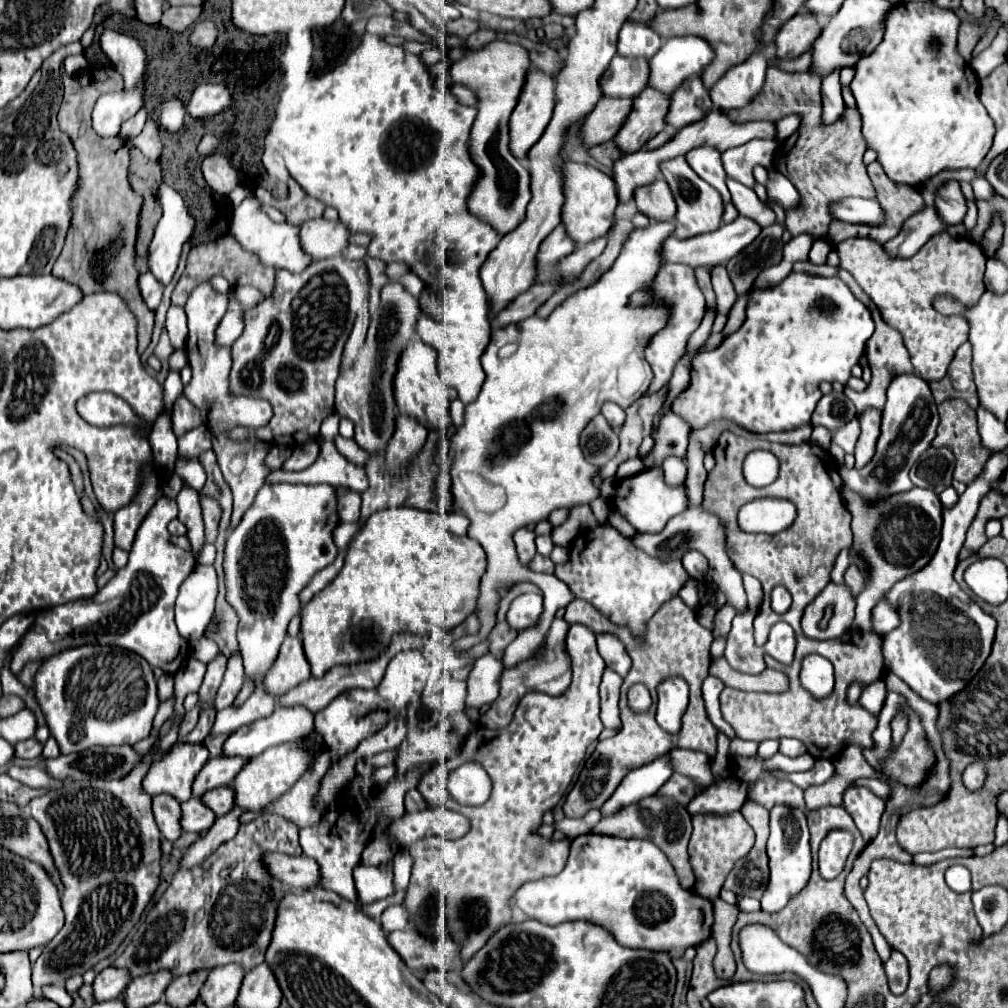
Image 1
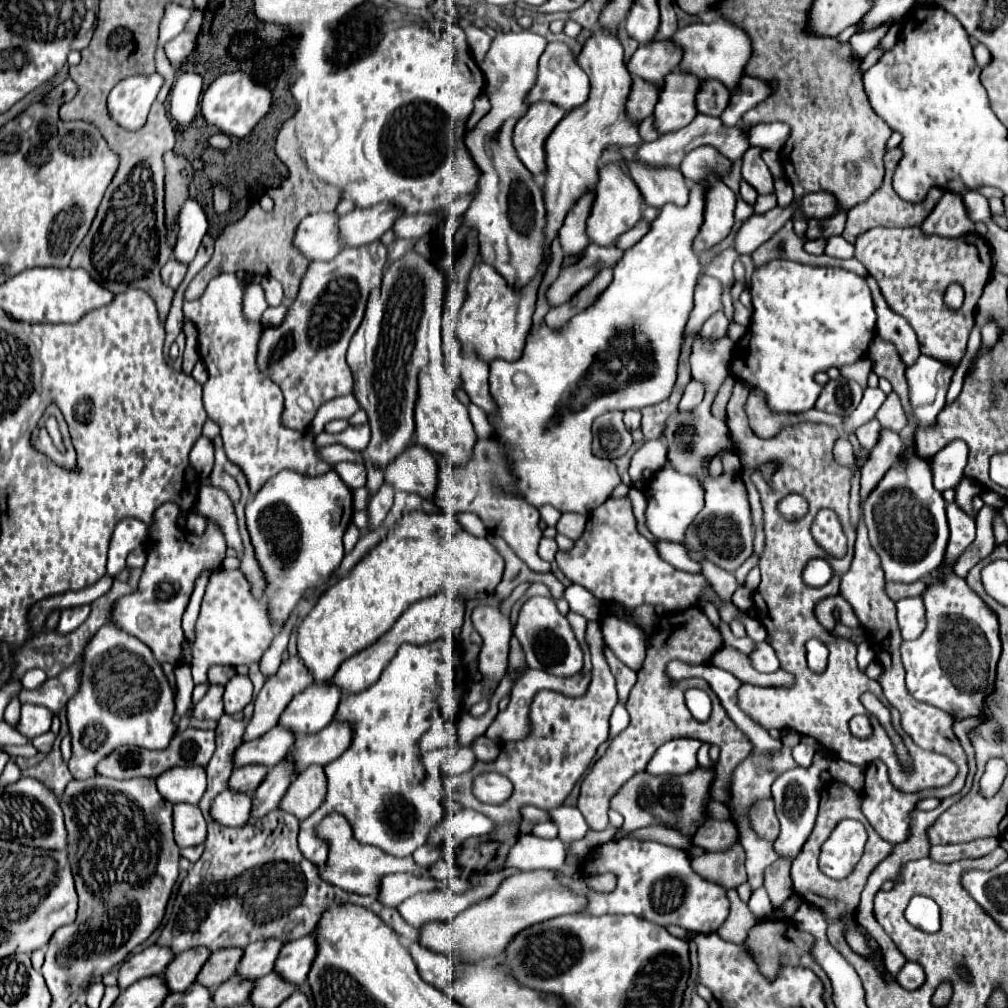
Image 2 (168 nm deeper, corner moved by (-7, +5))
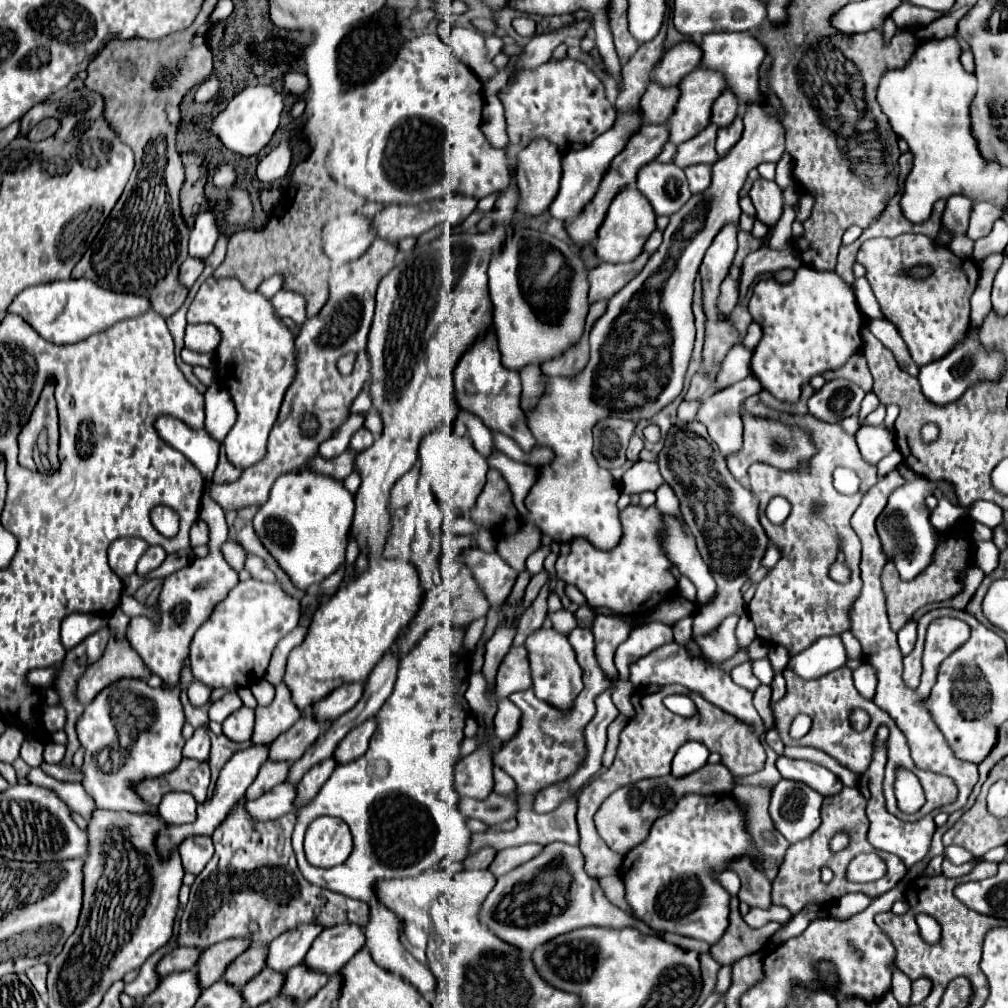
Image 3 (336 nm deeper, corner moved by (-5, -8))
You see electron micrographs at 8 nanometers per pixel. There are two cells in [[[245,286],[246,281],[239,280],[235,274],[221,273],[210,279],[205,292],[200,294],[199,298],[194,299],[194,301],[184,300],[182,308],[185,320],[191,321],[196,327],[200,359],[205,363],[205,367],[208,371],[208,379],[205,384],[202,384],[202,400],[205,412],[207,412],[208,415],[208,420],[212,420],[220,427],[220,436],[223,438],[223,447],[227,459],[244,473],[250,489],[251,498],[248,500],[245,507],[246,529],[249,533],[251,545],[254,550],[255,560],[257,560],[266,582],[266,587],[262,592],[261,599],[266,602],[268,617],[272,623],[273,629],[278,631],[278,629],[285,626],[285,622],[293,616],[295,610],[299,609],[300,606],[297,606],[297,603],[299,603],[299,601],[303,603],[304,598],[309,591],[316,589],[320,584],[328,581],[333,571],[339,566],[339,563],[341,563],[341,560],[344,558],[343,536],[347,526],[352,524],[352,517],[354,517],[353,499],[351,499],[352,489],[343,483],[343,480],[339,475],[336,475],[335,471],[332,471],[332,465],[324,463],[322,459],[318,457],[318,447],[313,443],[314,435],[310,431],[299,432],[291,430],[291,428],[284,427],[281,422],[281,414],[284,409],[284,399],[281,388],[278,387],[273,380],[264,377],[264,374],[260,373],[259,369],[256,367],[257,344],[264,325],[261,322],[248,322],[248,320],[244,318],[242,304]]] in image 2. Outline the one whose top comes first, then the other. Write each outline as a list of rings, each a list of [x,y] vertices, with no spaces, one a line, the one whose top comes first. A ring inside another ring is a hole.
[[[221,273],[210,279],[203,294],[194,301],[184,300],[183,312],[185,320],[191,321],[198,334],[198,351],[200,359],[205,363],[208,379],[202,384],[202,400],[208,420],[212,420],[220,427],[220,436],[223,438],[223,447],[230,463],[240,468],[244,473],[250,489],[250,496],[263,487],[263,484],[280,473],[289,470],[317,477],[332,470],[332,465],[324,463],[318,457],[318,447],[313,443],[314,435],[308,432],[299,432],[284,427],[282,421],[283,394],[281,388],[273,380],[264,377],[256,367],[257,344],[260,332],[263,330],[261,322],[248,322],[242,312],[243,292],[245,280],[239,280],[233,273]]]
[[[284,470],[277,473],[274,477],[271,477],[271,479],[268,479],[258,493],[256,493],[255,496],[252,496],[246,503],[246,529],[249,533],[251,545],[254,550],[255,560],[257,560],[261,572],[263,572],[263,577],[266,582],[266,587],[262,592],[261,599],[266,602],[268,617],[275,631],[278,631],[278,629],[285,626],[285,622],[293,616],[296,609],[299,609],[300,606],[297,606],[297,603],[299,603],[299,601],[303,603],[304,598],[309,591],[316,589],[320,584],[328,581],[333,571],[339,566],[339,563],[341,563],[341,560],[344,558],[343,536],[347,526],[352,524],[352,517],[354,517],[353,499],[351,499],[351,494],[352,489],[343,483],[343,480],[339,475],[336,475],[335,471],[330,470],[326,474],[317,477],[307,477],[307,475],[300,475],[300,473],[295,471]]]

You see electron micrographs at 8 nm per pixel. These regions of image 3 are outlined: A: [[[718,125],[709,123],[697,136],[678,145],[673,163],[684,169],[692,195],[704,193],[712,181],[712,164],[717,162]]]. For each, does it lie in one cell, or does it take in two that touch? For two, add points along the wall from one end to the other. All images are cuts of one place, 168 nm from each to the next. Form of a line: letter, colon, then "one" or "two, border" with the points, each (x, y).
A: two, border (711, 165), (709, 163), (695, 163), (683, 168)

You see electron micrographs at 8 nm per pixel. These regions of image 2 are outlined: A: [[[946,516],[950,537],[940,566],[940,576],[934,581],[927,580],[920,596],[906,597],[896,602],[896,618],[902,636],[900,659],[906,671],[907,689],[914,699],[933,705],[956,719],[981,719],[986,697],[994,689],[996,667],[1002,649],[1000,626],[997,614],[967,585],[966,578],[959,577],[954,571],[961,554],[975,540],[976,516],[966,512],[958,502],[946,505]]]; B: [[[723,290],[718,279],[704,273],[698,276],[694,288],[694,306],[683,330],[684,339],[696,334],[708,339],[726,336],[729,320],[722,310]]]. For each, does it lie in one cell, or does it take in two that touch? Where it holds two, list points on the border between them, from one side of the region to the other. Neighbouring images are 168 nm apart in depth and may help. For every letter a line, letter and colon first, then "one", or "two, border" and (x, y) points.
A: two, border (920, 596), (919, 598), (923, 603), (925, 611), (923, 630), (913, 639), (902, 640)
B: two, border (721, 310), (717, 310), (700, 327), (700, 333)

